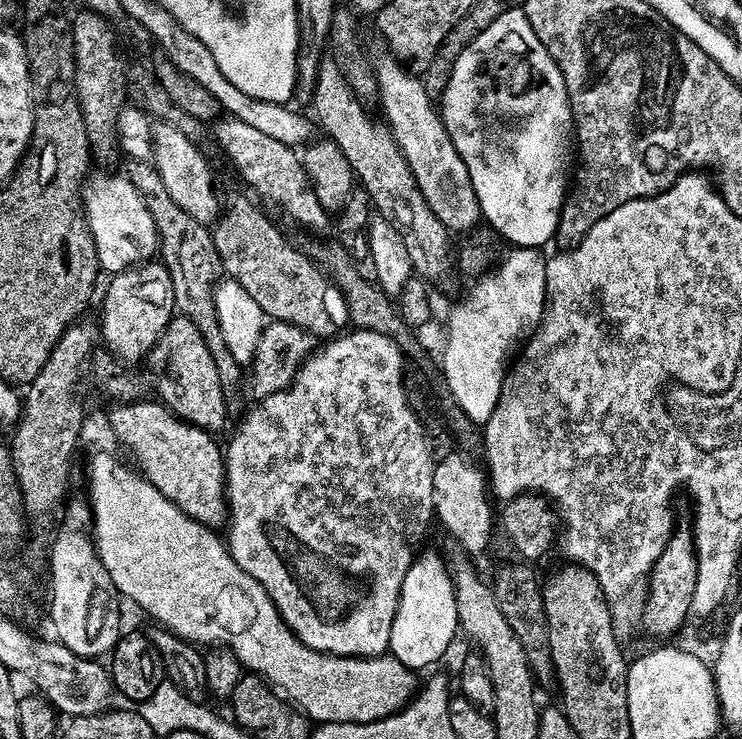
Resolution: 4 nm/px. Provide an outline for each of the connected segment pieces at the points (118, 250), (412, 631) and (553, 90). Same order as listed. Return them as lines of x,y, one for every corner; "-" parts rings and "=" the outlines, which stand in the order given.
124,176
89,179
82,188
84,219
96,244
96,263
108,274
127,272
133,266
151,261
158,252
158,237
149,205
=
432,552
424,554
417,555
400,587
388,644
391,655
413,670
428,668
435,660
442,659
452,639
458,636
456,591
452,588
445,557
=
519,7
511,8
490,22
490,26
458,54
442,103
444,128
468,168
474,194
480,203
480,215
487,227
516,248
543,249
544,243
547,240
549,243
556,235
570,184
570,172
564,169
564,163
568,160
568,144
570,148
574,125
562,70
538,34
534,34
526,14

